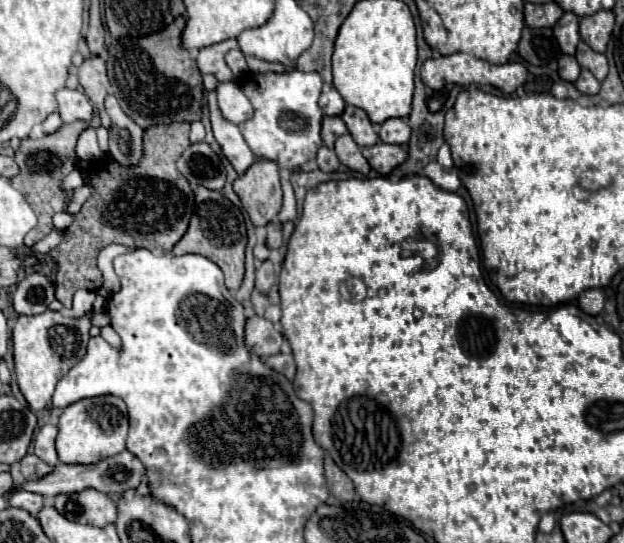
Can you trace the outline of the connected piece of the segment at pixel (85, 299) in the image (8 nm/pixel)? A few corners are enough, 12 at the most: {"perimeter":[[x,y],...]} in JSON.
{"perimeter":[[79,289],[73,297],[73,315],[85,315],[95,293]]}

